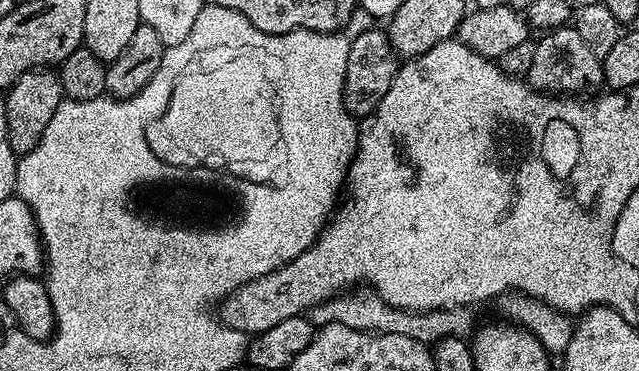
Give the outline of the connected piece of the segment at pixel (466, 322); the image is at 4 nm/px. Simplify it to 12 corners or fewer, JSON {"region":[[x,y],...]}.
{"region":[[371,289],[310,310],[316,327],[400,334],[425,345],[473,329],[469,306],[409,313]]}

